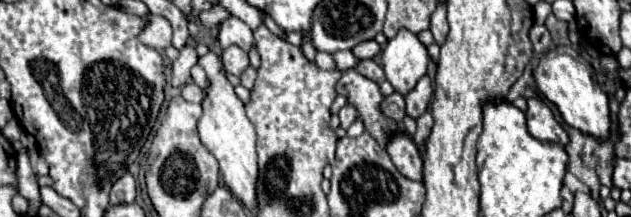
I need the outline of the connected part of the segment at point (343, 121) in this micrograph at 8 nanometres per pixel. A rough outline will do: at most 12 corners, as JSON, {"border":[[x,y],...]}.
{"border":[[346,104],[340,110],[340,128],[348,126],[358,118],[356,110]]}

